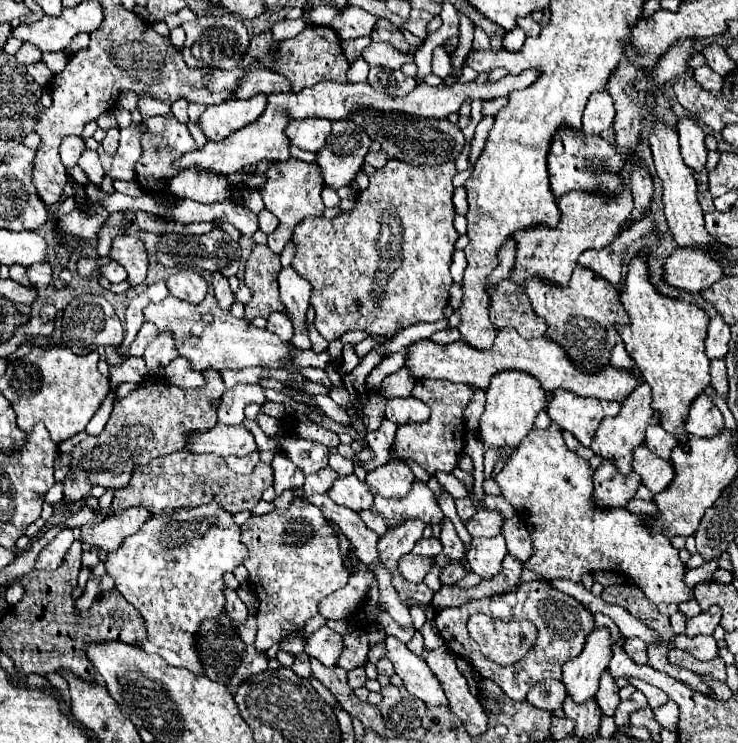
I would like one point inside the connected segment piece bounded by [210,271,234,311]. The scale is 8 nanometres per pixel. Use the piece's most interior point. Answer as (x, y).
(221, 286)

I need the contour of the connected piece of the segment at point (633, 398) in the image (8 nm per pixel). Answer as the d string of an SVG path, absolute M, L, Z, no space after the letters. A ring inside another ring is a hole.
M640 383L632 395L622 403L622 411L616 417L602 419L598 435L594 437L594 443L590 445L594 453L602 455L604 459L614 459L616 467L622 473L630 473L632 469L632 451L644 443L644 433L646 427L650 425L660 425L660 413L652 409L652 391L648 383Z

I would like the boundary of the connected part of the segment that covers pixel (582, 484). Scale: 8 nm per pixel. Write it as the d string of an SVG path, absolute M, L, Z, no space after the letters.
M552 423L544 431L530 431L526 439L518 445L516 453L508 459L506 467L496 475L496 483L502 491L502 497L512 503L518 517L524 521L530 541L534 545L532 557L522 563L522 567L534 571L540 579L570 579L580 583L580 577L586 573L598 571L620 571L628 575L644 595L654 603L682 603L692 597L692 589L684 585L684 563L678 557L678 549L672 545L668 535L656 535L652 527L648 527L648 515L630 513L626 507L598 507L594 503L594 471L588 461L584 461L578 453L570 451L564 443L562 429Z

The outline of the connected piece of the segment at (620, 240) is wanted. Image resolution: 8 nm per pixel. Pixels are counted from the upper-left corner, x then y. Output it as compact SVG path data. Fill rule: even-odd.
M644 217L627 230L622 231L615 241L606 246L606 249L584 251L578 257L578 265L590 267L598 275L602 275L610 283L614 283L614 287L620 287L622 289L622 283L620 283L622 255L627 252L629 246L634 241L653 231L654 227L654 220Z

